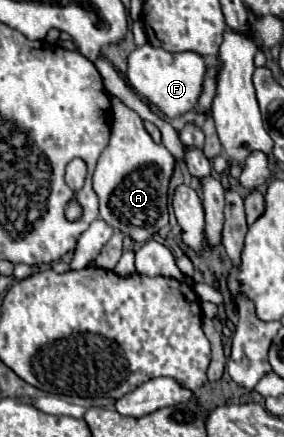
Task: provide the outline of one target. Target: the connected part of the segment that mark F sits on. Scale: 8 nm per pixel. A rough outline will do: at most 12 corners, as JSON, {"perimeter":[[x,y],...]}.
{"perimeter":[[150,43],[126,59],[138,97],[164,117],[196,107],[206,61]]}

